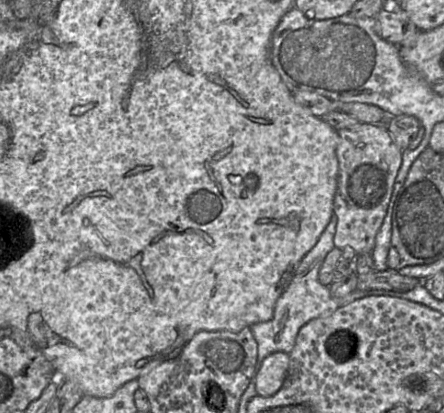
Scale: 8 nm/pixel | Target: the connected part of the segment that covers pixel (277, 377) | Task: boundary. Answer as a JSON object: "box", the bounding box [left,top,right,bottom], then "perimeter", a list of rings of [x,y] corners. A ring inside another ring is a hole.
{"box":[255,352,290,397],"perimeter":[[[274,352],[261,363],[255,375],[257,395],[270,397],[282,387],[287,376],[290,356],[285,352]]]}

